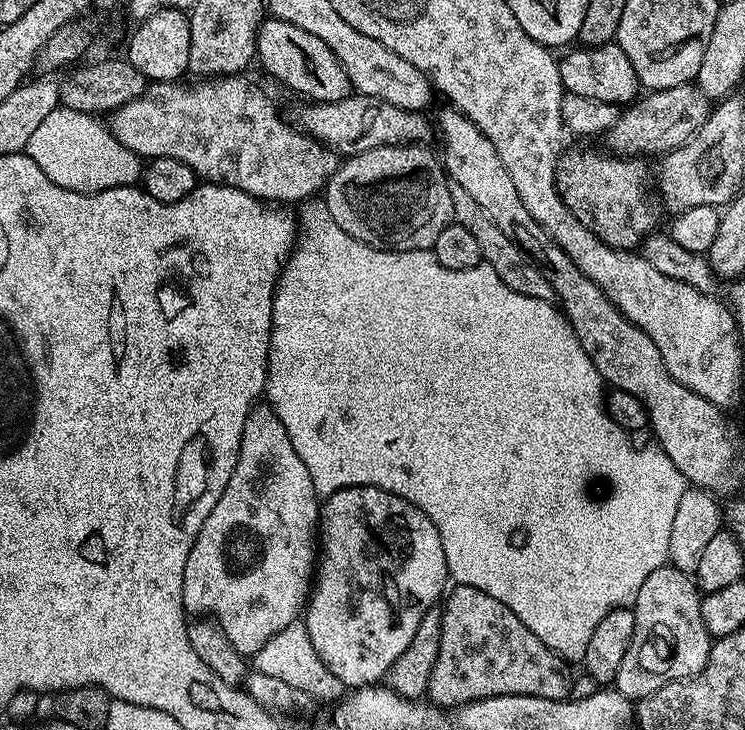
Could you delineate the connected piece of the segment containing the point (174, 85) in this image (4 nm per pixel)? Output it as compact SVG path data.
M243 75L208 78L196 82L193 88L187 88L184 82L153 83L145 87L144 93L134 102L128 102L111 113L110 130L133 156L153 160L178 158L178 162L186 162L186 166L190 166L190 170L194 170L201 181L237 188L265 202L304 202L315 197L312 195L319 188L321 191L335 174L337 153L279 120L275 106L250 81L244 79Z

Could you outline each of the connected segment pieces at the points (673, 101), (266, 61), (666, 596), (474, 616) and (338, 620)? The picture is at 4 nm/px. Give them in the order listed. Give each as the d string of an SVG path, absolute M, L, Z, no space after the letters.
M693 83L655 89L637 99L621 113L615 125L606 134L609 144L607 147L613 153L627 156L660 156L670 153L697 132L711 109L711 101L702 95Z
M268 18L261 23L256 34L256 56L258 64L265 68L280 84L285 84L292 92L300 96L308 96L309 101L329 104L346 98L353 91L346 70L334 58L334 54L320 38L314 34L306 34L298 26L285 20Z
M671 566L654 570L654 574L642 582L634 605L634 634L626 658L622 658L622 666L618 666L615 691L639 702L662 686L675 680L688 680L704 669L714 640L702 622L701 599L695 579Z
M461 584L453 589L442 600L442 642L426 693L433 705L442 710L459 709L475 700L495 696L569 699L572 680L565 660L534 638L534 634L530 634L514 612L498 602L496 596Z
M374 486L343 488L327 496L320 509L318 532L318 563L314 569L314 583L302 622L310 634L310 642L314 642L314 650L318 650L318 658L322 658L322 662L328 667L330 674L334 674L334 678L338 678L352 690L375 685L387 677L394 658L398 658L398 654L402 654L402 650L410 646L410 638L414 638L414 630L418 630L418 622L422 622L422 614L426 614L426 610L437 607L438 601L445 595L444 583L449 583L450 577L446 566L446 554L442 550L442 538L438 538L438 530L434 522L430 522L430 518L422 514L422 510L398 498L393 492Z

